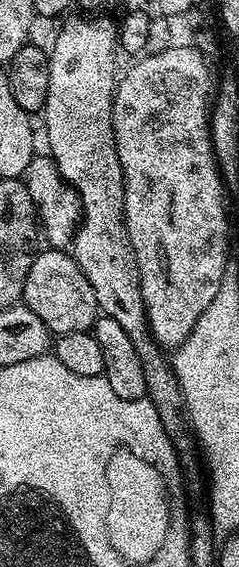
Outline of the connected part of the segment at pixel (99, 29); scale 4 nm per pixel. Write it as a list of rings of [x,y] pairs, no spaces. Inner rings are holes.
[[[73,18],[61,31],[57,34],[57,39],[53,42],[53,50],[48,51],[49,55],[49,87],[47,88],[47,104],[43,111],[43,119],[45,118],[45,134],[49,137],[48,153],[53,161],[57,163],[57,168],[66,179],[77,190],[82,200],[84,209],[84,217],[77,228],[76,237],[71,243],[71,253],[76,258],[79,268],[87,276],[87,280],[91,284],[91,288],[97,297],[98,311],[104,317],[116,320],[123,327],[123,332],[127,332],[127,336],[131,339],[131,344],[135,344],[135,352],[139,352],[139,360],[143,360],[143,376],[147,376],[148,399],[155,404],[155,408],[159,412],[159,416],[165,425],[165,431],[170,436],[178,436],[184,430],[187,430],[187,410],[185,398],[181,395],[181,385],[177,382],[177,372],[173,369],[170,359],[165,359],[166,351],[163,347],[153,340],[153,334],[149,330],[149,317],[145,311],[145,301],[141,298],[141,277],[139,276],[139,268],[137,267],[137,257],[133,251],[133,245],[129,239],[127,232],[127,224],[125,223],[125,177],[121,171],[119,164],[119,156],[117,155],[117,145],[115,144],[115,136],[113,135],[113,95],[117,93],[117,84],[119,81],[119,70],[117,74],[117,54],[119,55],[119,26],[116,21],[112,22],[109,18],[97,18],[94,22],[84,22],[81,18]]]

